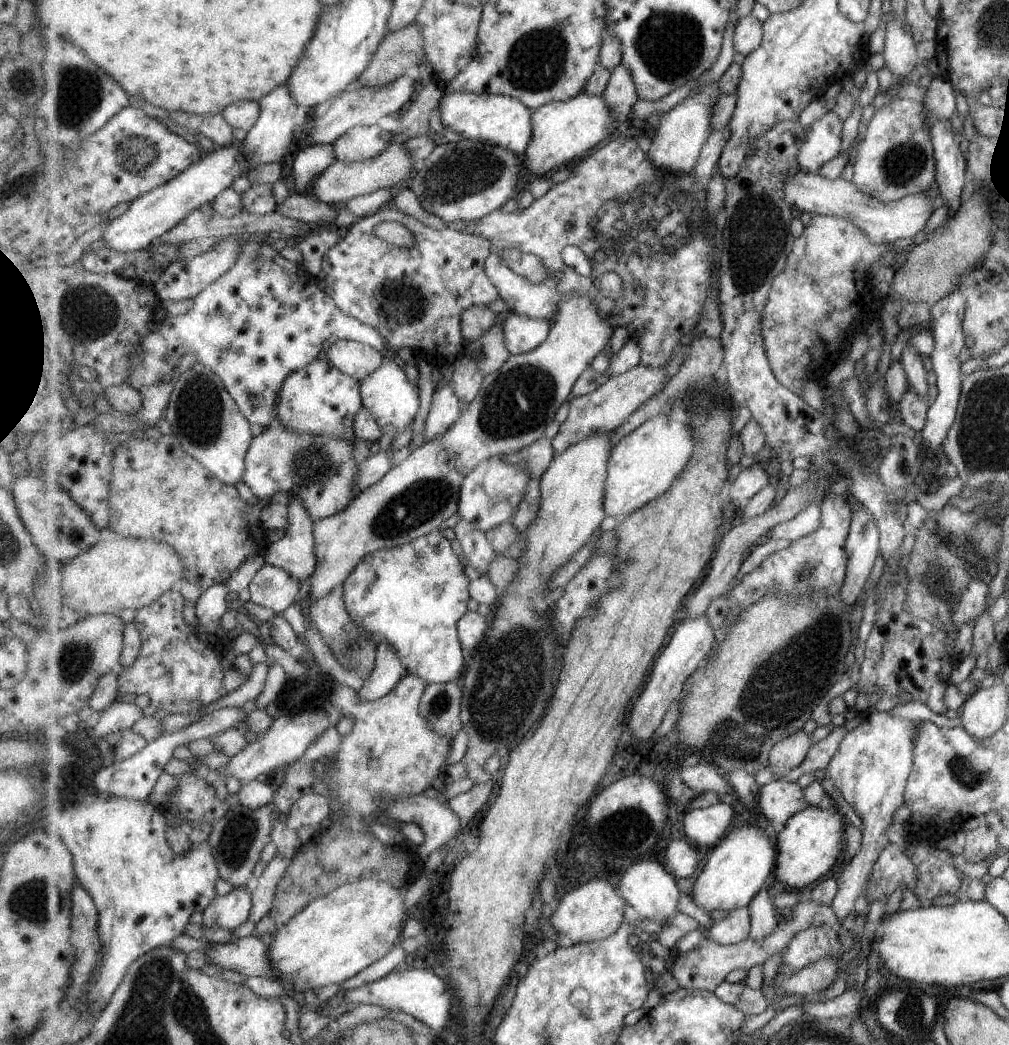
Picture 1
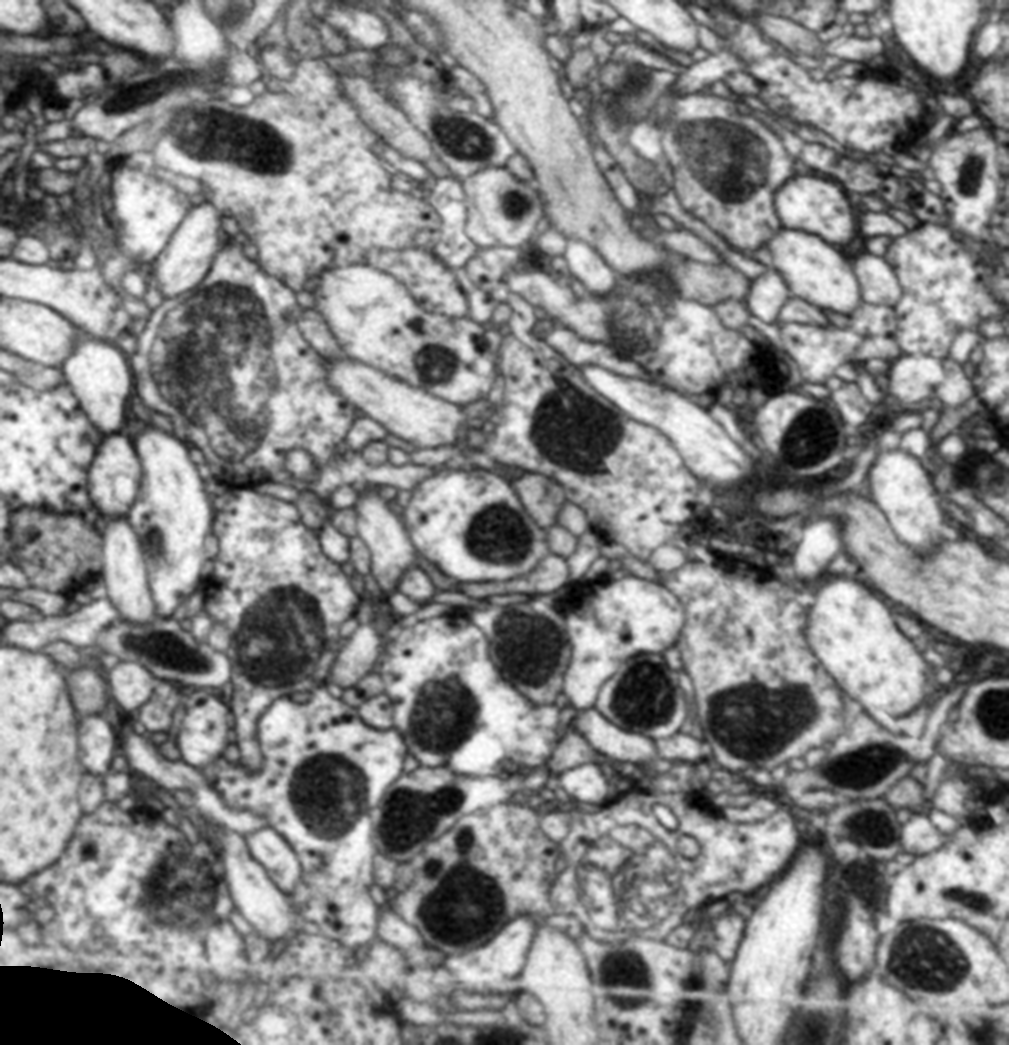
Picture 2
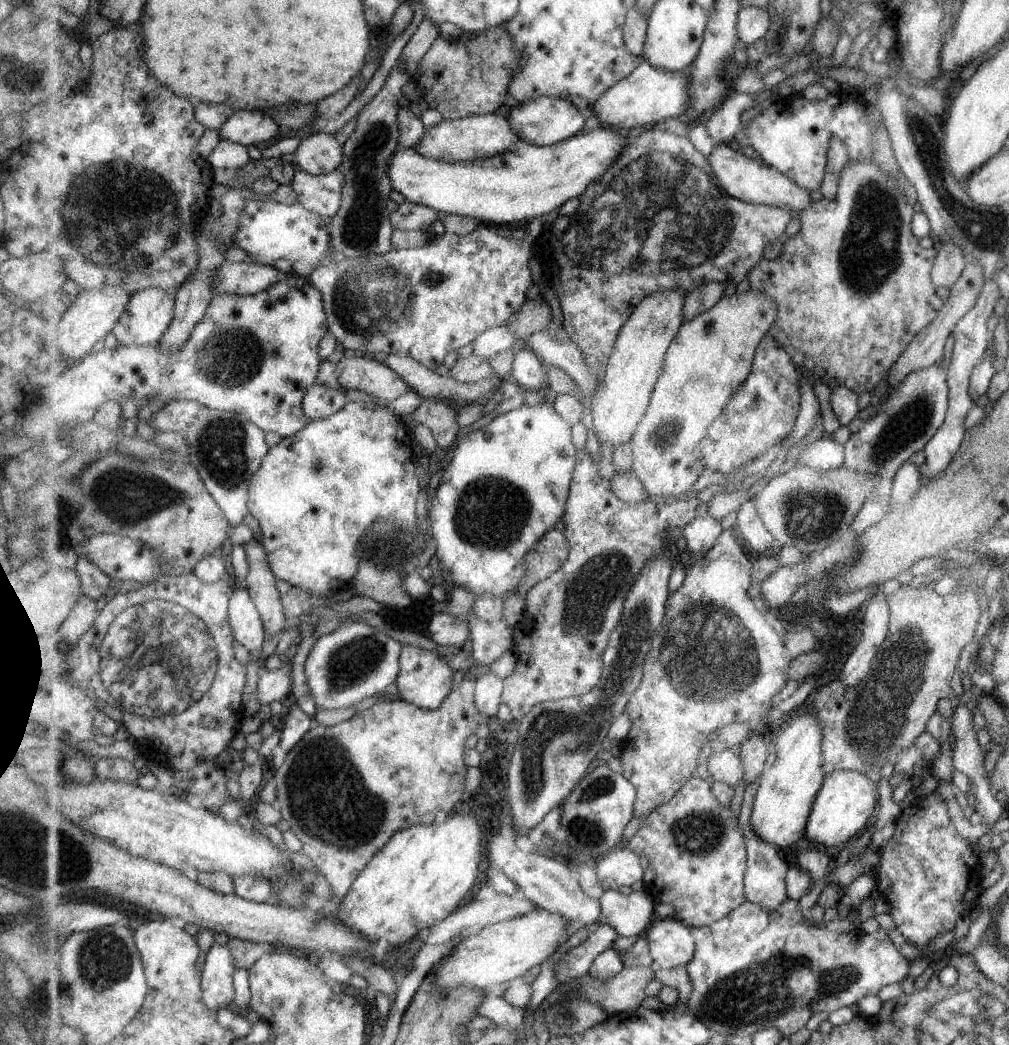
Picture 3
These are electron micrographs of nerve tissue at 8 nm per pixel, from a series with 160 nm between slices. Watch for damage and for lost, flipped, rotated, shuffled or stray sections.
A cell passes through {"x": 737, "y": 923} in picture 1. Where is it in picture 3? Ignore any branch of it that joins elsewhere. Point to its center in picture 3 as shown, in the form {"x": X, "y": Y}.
{"x": 766, "y": 884}

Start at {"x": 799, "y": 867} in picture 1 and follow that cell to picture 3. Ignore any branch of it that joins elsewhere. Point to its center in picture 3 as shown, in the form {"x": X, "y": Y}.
{"x": 847, "y": 800}

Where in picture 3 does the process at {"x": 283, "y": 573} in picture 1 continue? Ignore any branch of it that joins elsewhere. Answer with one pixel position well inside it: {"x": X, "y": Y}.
{"x": 245, "y": 616}

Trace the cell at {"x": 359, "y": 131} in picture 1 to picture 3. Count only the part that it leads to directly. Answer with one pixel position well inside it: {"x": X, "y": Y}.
{"x": 321, "y": 153}

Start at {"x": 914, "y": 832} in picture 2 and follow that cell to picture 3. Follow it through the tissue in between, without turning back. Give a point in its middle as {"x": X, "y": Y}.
{"x": 218, "y": 983}

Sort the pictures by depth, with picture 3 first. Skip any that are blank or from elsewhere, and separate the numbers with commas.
3, 2, 1

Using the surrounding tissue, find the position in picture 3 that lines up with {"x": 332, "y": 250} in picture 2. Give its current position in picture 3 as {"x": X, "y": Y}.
{"x": 774, "y": 326}

